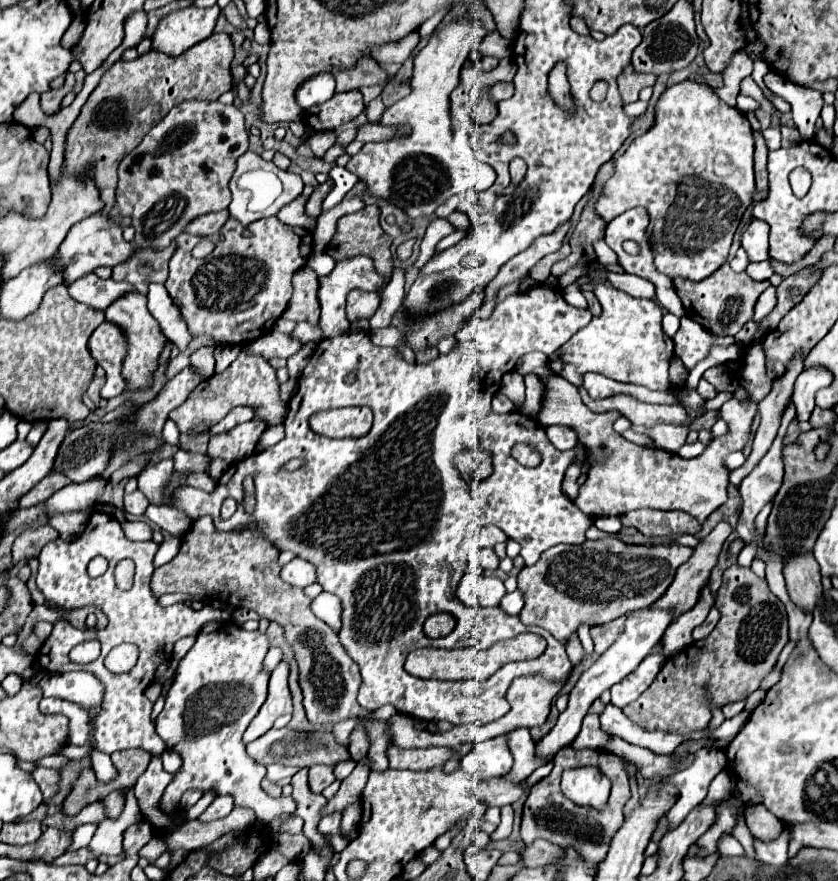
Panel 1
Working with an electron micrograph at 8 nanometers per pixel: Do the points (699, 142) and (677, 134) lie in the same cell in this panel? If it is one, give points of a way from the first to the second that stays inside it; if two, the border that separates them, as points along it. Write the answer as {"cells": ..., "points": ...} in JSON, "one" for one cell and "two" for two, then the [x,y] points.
{"cells":"one","points":[[686,143]]}

